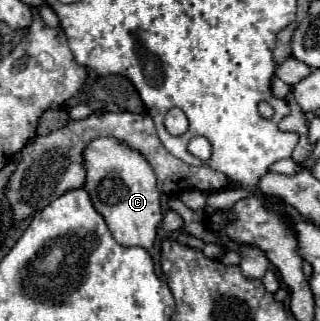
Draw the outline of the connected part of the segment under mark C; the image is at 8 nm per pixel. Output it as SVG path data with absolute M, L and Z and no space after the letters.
M107 137L91 141L91 145L87 145L83 151L83 157L87 167L85 189L91 193L95 209L103 213L115 241L119 241L123 247L153 247L163 215L155 175L145 157L141 153L135 153L135 149L127 149L127 145L119 145L119 141L111 141Z

